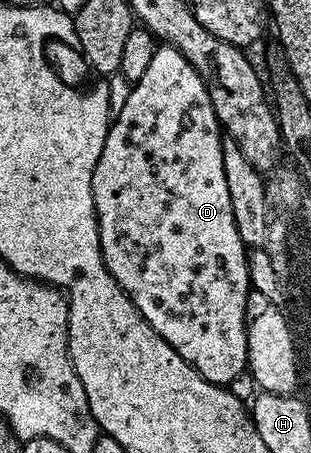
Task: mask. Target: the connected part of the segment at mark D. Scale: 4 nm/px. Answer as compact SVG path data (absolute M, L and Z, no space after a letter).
M171 45L157 46L145 75L131 84L131 91L126 105L122 108L122 113L118 113L116 118L111 120L106 145L102 145L102 157L98 157L98 165L94 169L92 192L102 257L114 281L118 281L118 285L122 285L122 289L132 298L142 317L146 317L146 321L154 329L154 333L163 337L200 376L211 383L232 385L240 374L245 374L248 365L246 303L250 284L248 282L248 251L238 233L238 225L234 221L234 209L230 203L230 189L226 187L226 169L222 163L223 148L222 128L203 77L178 48Z

